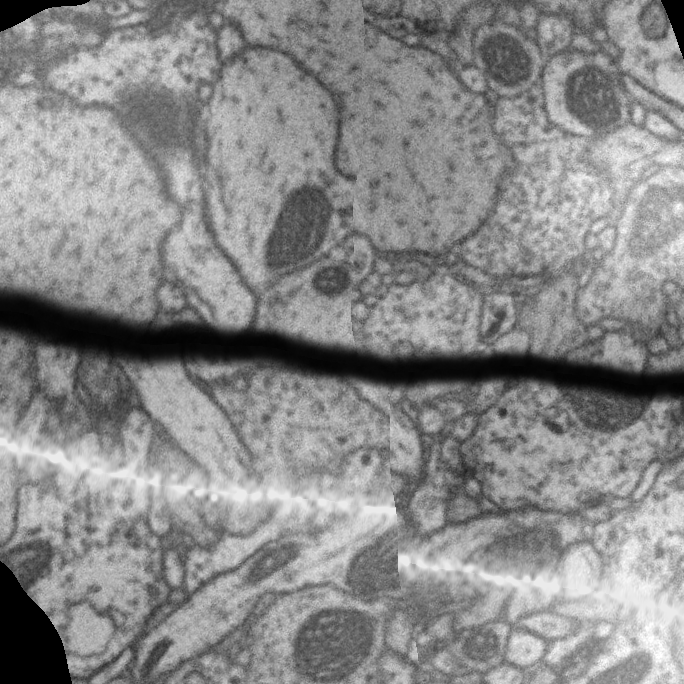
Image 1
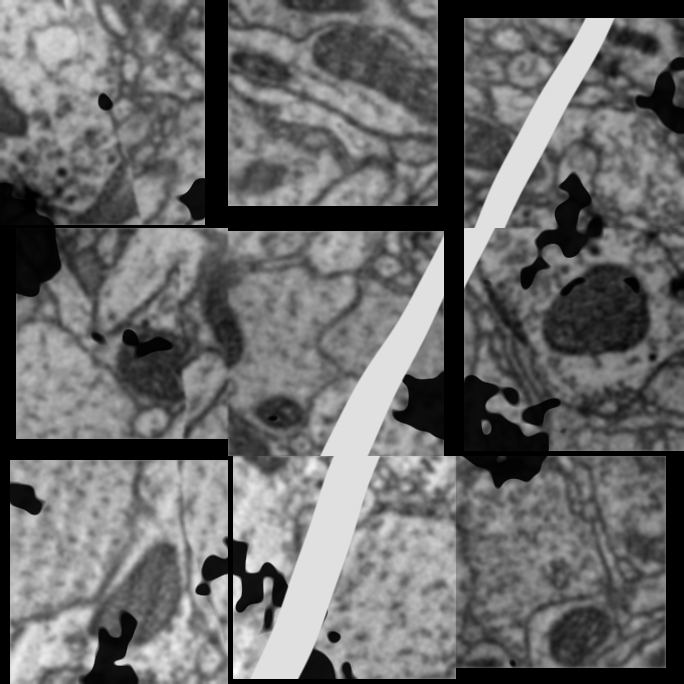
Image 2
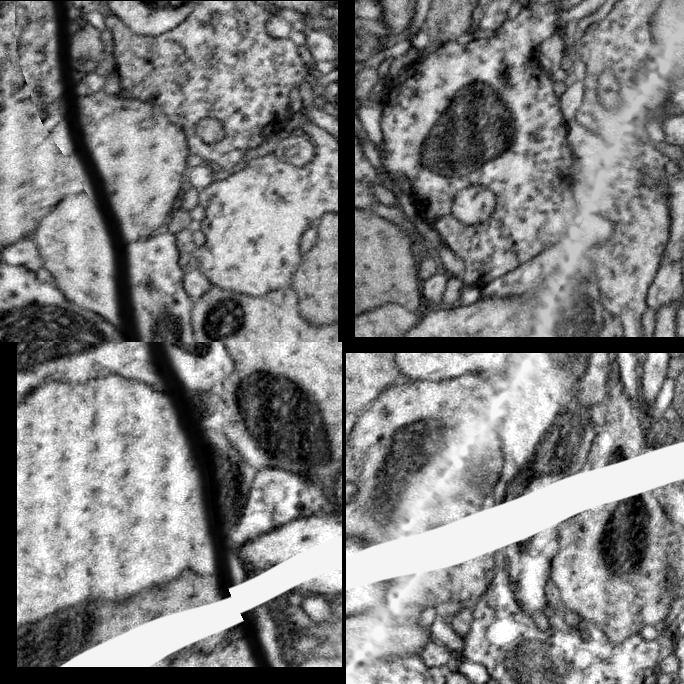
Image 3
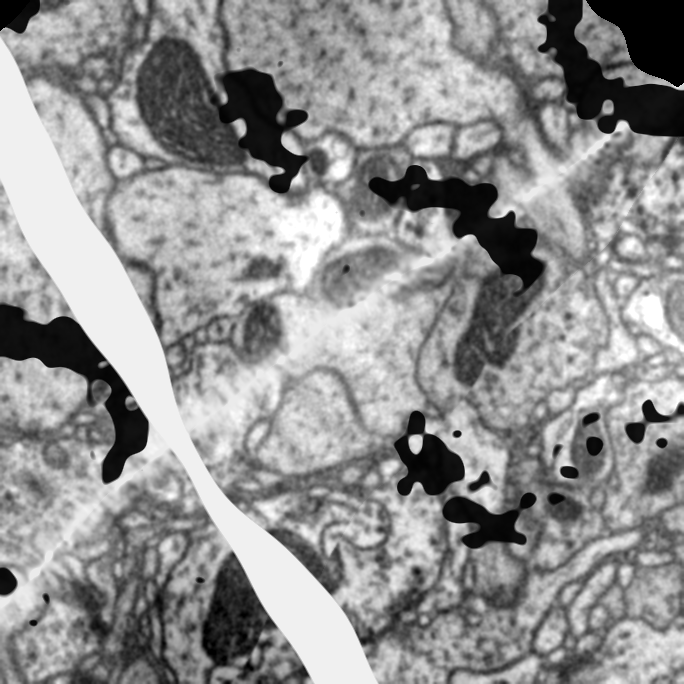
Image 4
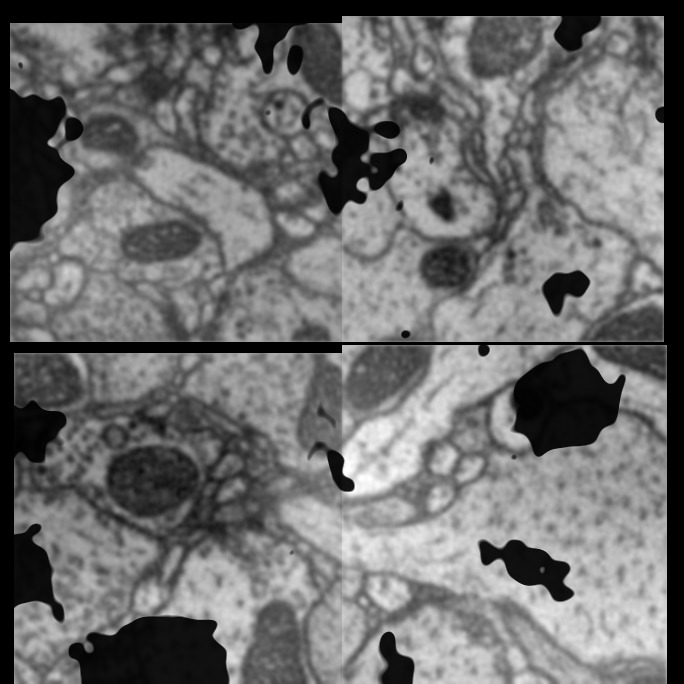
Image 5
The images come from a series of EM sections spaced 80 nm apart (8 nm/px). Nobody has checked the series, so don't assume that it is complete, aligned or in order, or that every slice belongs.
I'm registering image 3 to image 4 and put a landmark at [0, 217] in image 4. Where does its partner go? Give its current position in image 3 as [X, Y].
[0, 193]

